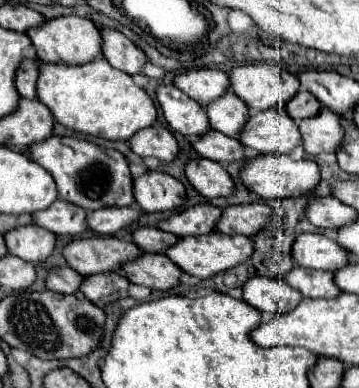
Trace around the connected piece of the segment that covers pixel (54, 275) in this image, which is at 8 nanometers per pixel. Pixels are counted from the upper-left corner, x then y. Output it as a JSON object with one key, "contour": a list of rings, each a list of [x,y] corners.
{"contour":[[[63,266],[63,268],[51,268],[45,278],[45,288],[59,292],[59,294],[73,294],[79,290],[79,284],[83,282],[83,276],[75,274],[75,270]]]}

